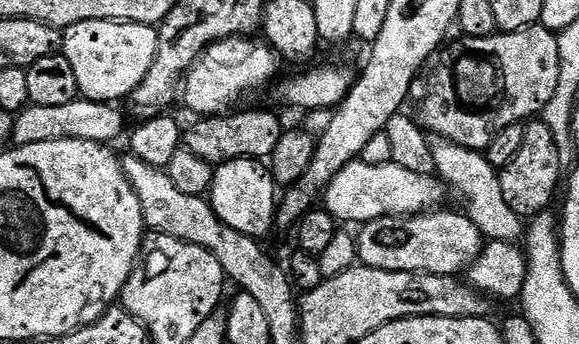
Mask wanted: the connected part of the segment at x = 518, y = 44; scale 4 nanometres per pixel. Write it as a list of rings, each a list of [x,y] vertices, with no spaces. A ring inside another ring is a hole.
[[[537,24],[509,34],[497,32],[488,38],[468,38],[468,46],[472,46],[472,50],[492,50],[492,54],[500,54],[504,74],[508,74],[508,98],[512,98],[512,102],[504,106],[508,118],[523,123],[543,115],[546,104],[550,104],[554,92],[558,92],[560,53],[558,37],[553,31]]]

